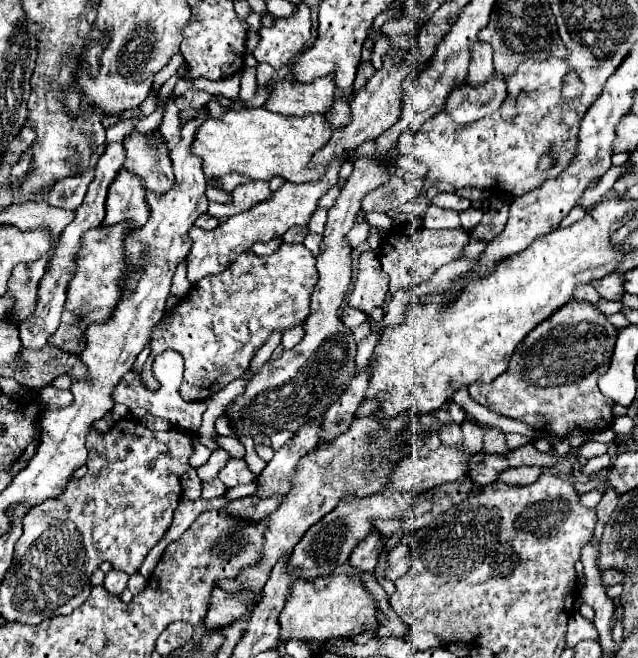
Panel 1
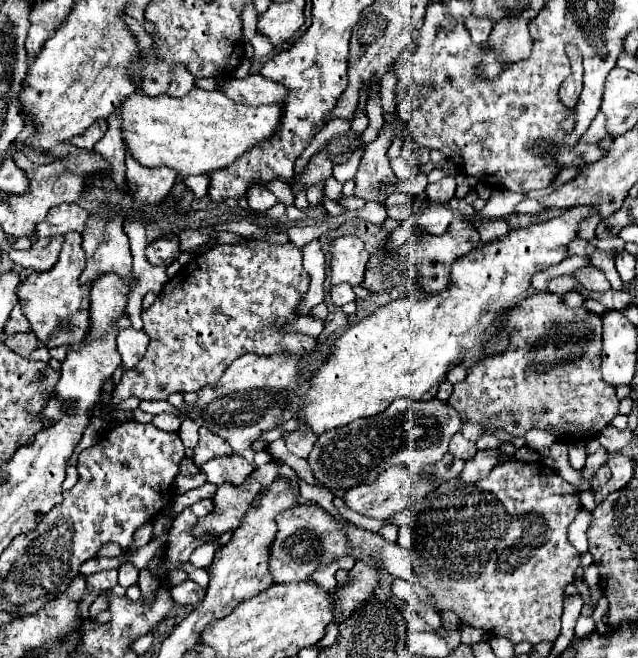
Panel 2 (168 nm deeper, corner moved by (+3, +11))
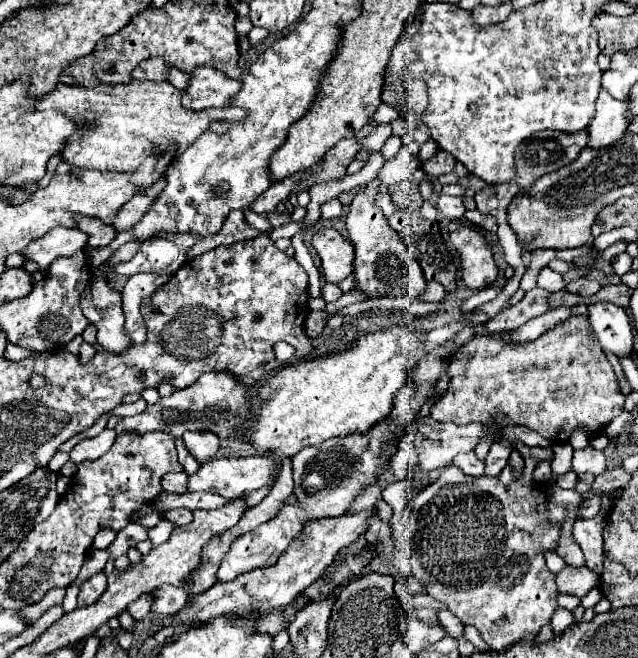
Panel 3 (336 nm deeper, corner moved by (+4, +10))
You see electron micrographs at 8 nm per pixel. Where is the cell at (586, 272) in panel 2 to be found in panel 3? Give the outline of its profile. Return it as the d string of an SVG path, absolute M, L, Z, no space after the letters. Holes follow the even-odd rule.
M579 278L579 280L573 280L567 284L567 290L571 294L579 294L579 296L593 296L599 292L599 288L601 288L601 284L591 278Z

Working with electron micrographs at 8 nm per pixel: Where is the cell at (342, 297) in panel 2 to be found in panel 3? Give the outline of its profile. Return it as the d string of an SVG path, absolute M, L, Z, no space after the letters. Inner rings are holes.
M325 282L323 288L321 288L321 298L323 298L325 302L335 302L335 300L341 298L341 294L343 294L343 292L339 290L337 284L329 284L329 282Z

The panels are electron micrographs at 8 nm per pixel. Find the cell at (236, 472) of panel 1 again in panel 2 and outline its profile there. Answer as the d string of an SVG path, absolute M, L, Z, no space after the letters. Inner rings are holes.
M224 455L224 457L214 457L212 461L206 461L200 467L200 471L206 473L208 481L214 485L222 485L226 481L240 485L254 471L254 465L240 455Z

